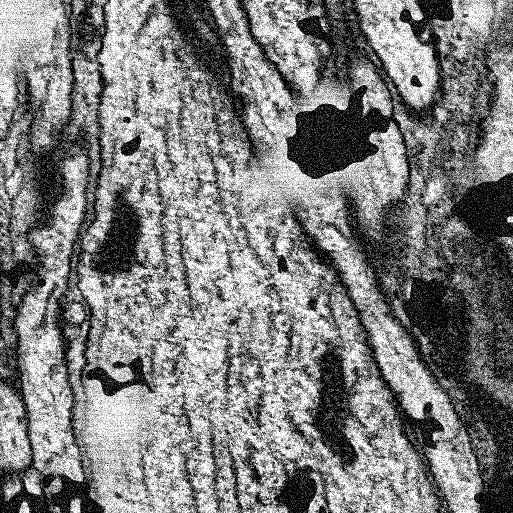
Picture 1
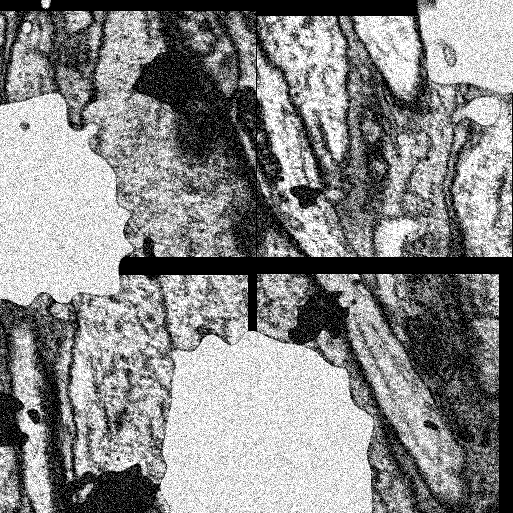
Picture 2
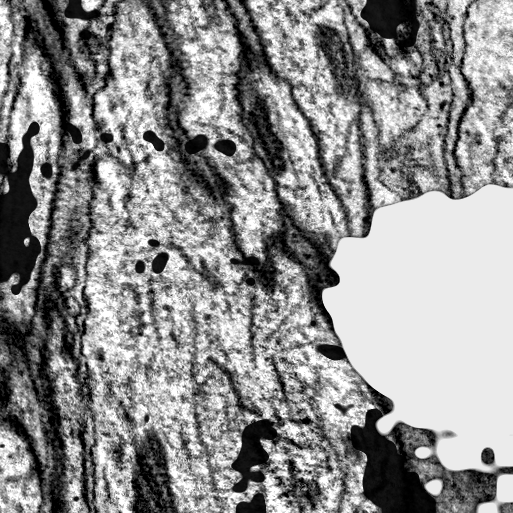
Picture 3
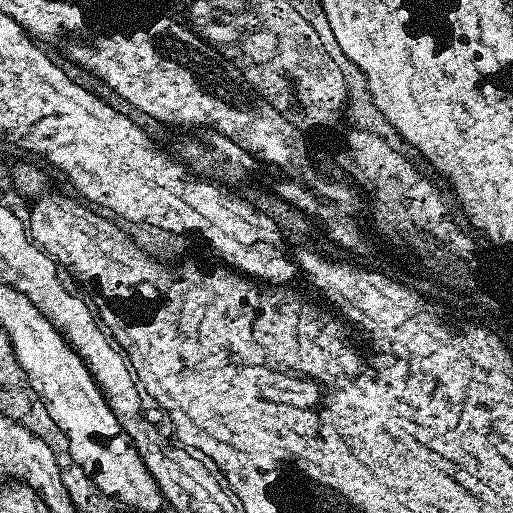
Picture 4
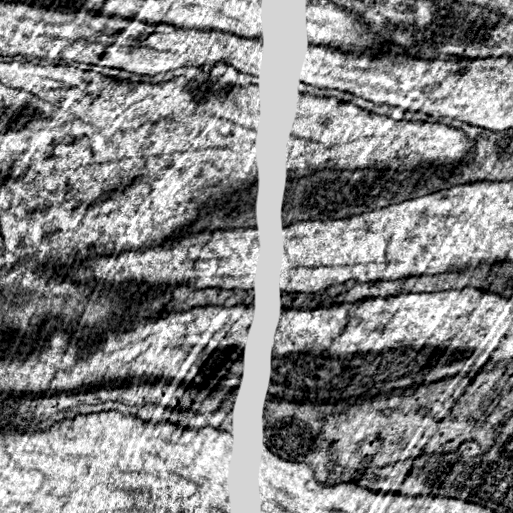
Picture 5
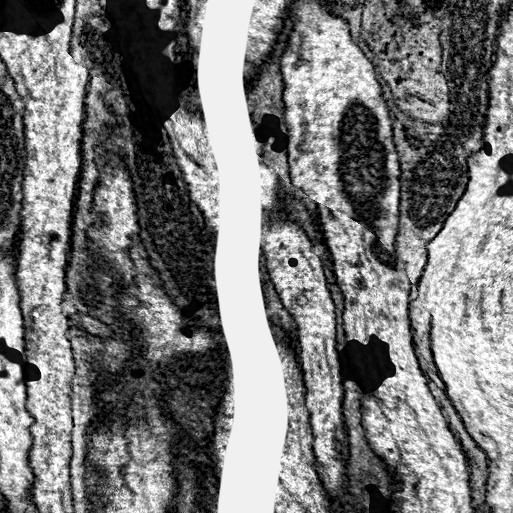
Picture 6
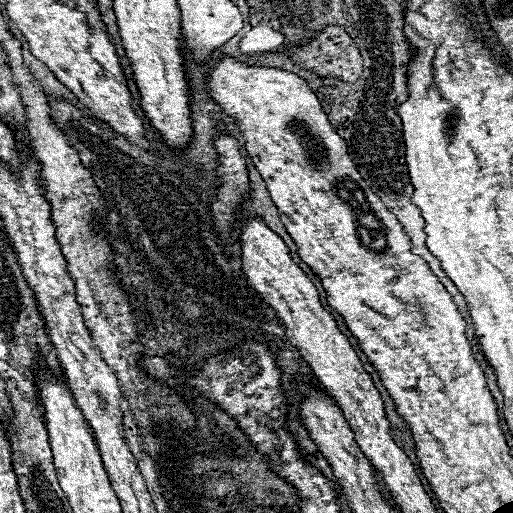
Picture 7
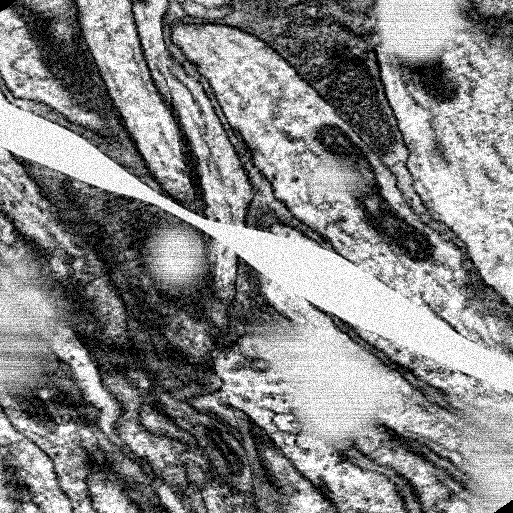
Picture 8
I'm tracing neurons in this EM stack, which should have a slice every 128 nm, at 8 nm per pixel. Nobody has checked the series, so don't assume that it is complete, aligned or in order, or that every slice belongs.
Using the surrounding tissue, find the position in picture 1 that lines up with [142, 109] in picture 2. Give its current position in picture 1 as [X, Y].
[146, 97]

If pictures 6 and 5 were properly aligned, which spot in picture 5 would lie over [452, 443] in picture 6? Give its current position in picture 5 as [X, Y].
[56, 391]

